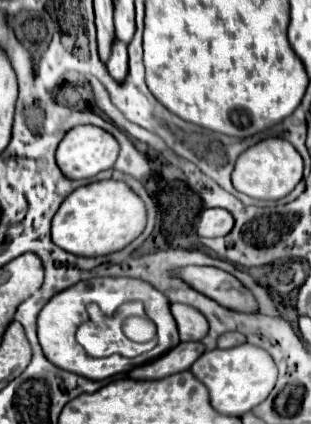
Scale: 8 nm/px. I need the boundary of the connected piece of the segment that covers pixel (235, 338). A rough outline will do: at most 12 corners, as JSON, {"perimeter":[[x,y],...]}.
{"perimeter":[[238,331],[226,333],[218,339],[220,349],[236,347],[246,341]]}

